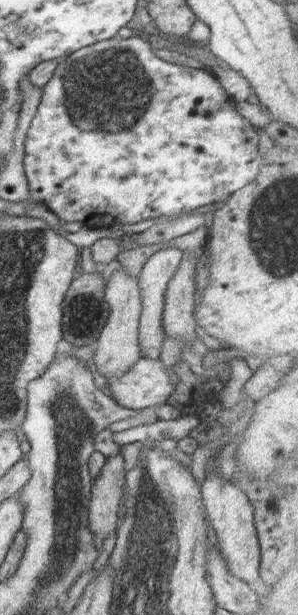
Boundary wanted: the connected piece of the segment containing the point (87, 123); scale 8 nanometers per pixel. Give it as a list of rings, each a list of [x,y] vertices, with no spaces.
[[[139,38],[125,40],[105,39],[91,46],[80,48],[58,63],[51,80],[42,87],[42,97],[35,118],[29,125],[25,137],[23,168],[27,176],[29,195],[41,200],[48,210],[63,223],[83,224],[89,228],[112,226],[113,224],[136,224],[145,220],[169,221],[181,214],[222,200],[237,190],[251,186],[264,160],[259,147],[259,132],[248,119],[241,117],[234,107],[234,100],[227,95],[216,75],[196,67],[177,65],[164,61],[155,55],[147,42]]]

